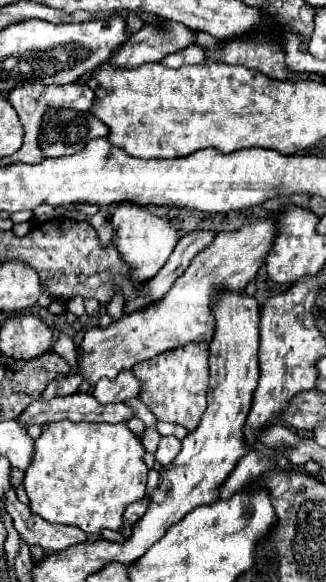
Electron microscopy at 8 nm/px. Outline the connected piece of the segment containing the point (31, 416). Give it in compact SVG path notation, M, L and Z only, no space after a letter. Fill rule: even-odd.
M73 393L65 397L41 399L33 401L17 421L31 427L31 425L45 425L53 421L107 421L107 423L121 423L133 417L133 411L125 403L115 405L99 405L91 393Z

